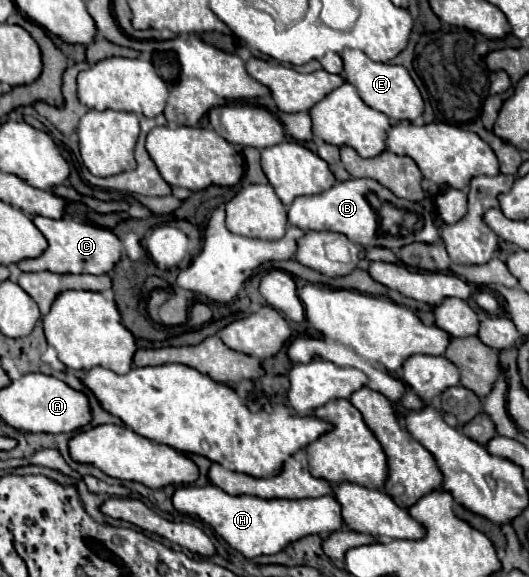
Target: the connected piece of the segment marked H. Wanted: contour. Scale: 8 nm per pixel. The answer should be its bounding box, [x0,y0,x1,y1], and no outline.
[174,486,344,558]

